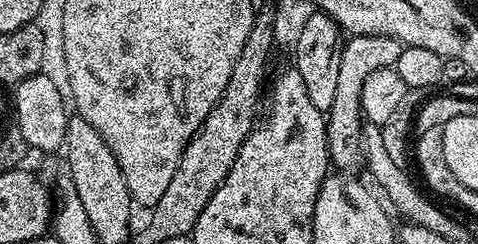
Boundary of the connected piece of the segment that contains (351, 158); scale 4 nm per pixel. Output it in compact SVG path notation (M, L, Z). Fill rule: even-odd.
M357 35L343 42L341 69L337 79L337 92L333 99L333 108L326 111L327 119L327 157L339 172L355 172L363 162L363 128L365 125L361 108L361 87L369 72L377 68L394 66L397 56L401 56L404 45L389 36Z

